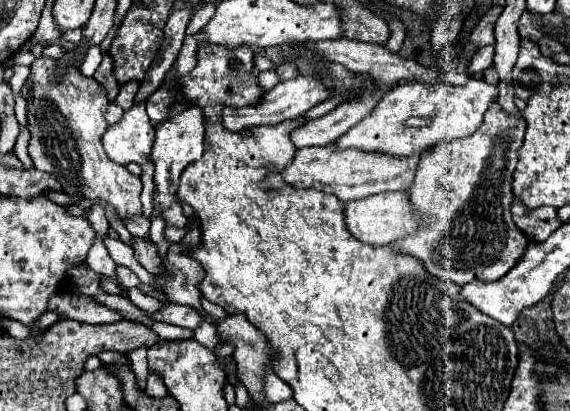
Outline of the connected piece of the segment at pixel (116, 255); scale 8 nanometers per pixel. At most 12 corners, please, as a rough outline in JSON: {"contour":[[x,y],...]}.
{"contour":[[106,236],[106,248],[116,264],[130,268],[147,285],[156,284],[122,240]]}

